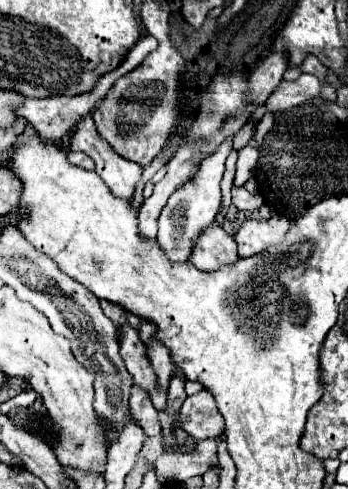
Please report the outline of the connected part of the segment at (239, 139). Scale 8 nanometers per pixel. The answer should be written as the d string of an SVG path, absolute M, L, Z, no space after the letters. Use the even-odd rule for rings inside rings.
M250 118L248 120L248 124L244 124L242 126L242 130L240 132L236 132L234 134L234 138L232 138L232 150L242 150L250 140L252 140L252 136L254 136L254 128L256 128L256 124L258 124L260 120L254 120L254 118Z

